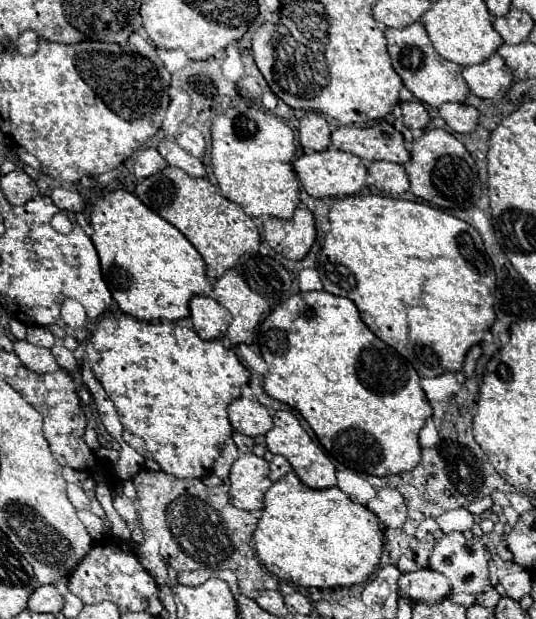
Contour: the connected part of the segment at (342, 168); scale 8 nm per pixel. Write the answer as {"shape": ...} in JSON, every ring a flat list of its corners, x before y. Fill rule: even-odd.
{"shape":[[335,147,323,151,305,151,295,159,293,169,303,183,307,195,311,197,339,197,339,195,357,194,366,186,367,167,365,161,353,153,339,151]]}

